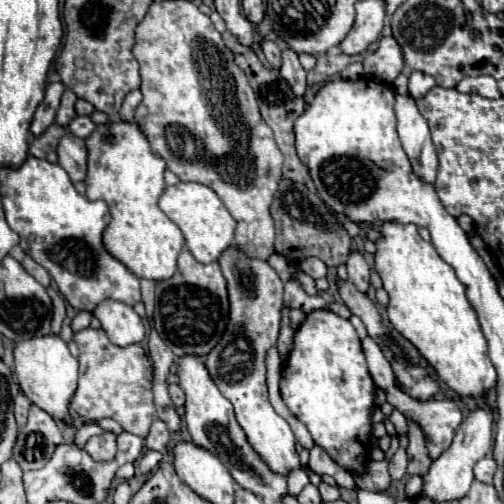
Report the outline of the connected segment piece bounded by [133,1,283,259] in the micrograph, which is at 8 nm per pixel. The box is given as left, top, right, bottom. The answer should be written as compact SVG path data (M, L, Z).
M161 1L153 3L143 21L137 25L133 55L141 65L143 93L143 101L135 109L135 123L149 139L151 151L165 159L167 169L171 169L181 181L197 181L211 187L237 221L235 245L251 257L269 259L275 239L275 225L269 207L275 201L279 181L283 179L283 155L273 139L271 127L267 127L259 113L259 105L247 77L233 63L233 55L225 47L221 33L191 1Z

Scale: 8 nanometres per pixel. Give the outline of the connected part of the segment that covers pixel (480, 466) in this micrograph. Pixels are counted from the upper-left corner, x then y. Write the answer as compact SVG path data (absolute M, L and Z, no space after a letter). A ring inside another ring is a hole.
M487 455L481 461L477 461L477 465L475 465L475 479L483 481L483 483L491 483L493 475L495 475L495 469L497 469L495 459L491 455Z

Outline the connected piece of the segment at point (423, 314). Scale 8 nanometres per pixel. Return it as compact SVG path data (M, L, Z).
M387 221L379 225L377 231L381 233L381 237L375 241L375 269L383 279L383 289L389 293L387 313L391 325L419 349L419 353L429 361L429 365L435 367L439 379L447 383L455 393L469 397L485 395L487 389L495 387L497 373L487 357L487 339L481 331L475 309L471 309L465 297L465 287L459 283L455 271L439 257L439 253L429 241L421 239L421 235L417 233L417 225Z

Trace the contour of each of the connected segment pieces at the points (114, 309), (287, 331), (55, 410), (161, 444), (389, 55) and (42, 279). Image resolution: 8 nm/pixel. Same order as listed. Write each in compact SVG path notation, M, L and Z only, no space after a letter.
M107 299L93 309L93 315L99 319L101 329L107 333L109 341L119 347L141 343L145 339L145 327L141 317L133 311L133 307L121 301Z
M283 309L283 327L281 327L281 335L279 335L279 343L277 343L277 349L279 349L279 355L281 355L281 363L287 361L289 357L289 351L293 347L293 329L289 327L289 309Z
M49 333L43 337L31 337L25 341L15 343L15 375L23 389L23 393L31 399L31 403L39 405L49 415L55 415L57 419L69 421L69 401L77 389L77 371L79 363L71 355L67 343L61 339L61 335Z
M155 419L153 425L151 425L151 431L149 431L147 439L145 439L145 447L165 453L167 443L169 443L169 437L171 437L171 433L169 433L167 425L161 419Z
M383 37L377 51L363 59L363 67L367 75L377 77L381 83L393 83L405 67L397 41L393 37Z
M25 255L25 259L21 261L21 265L23 265L25 271L27 271L31 277L35 277L43 287L49 287L49 285L51 285L51 275L49 275L39 263L35 263L29 255Z

